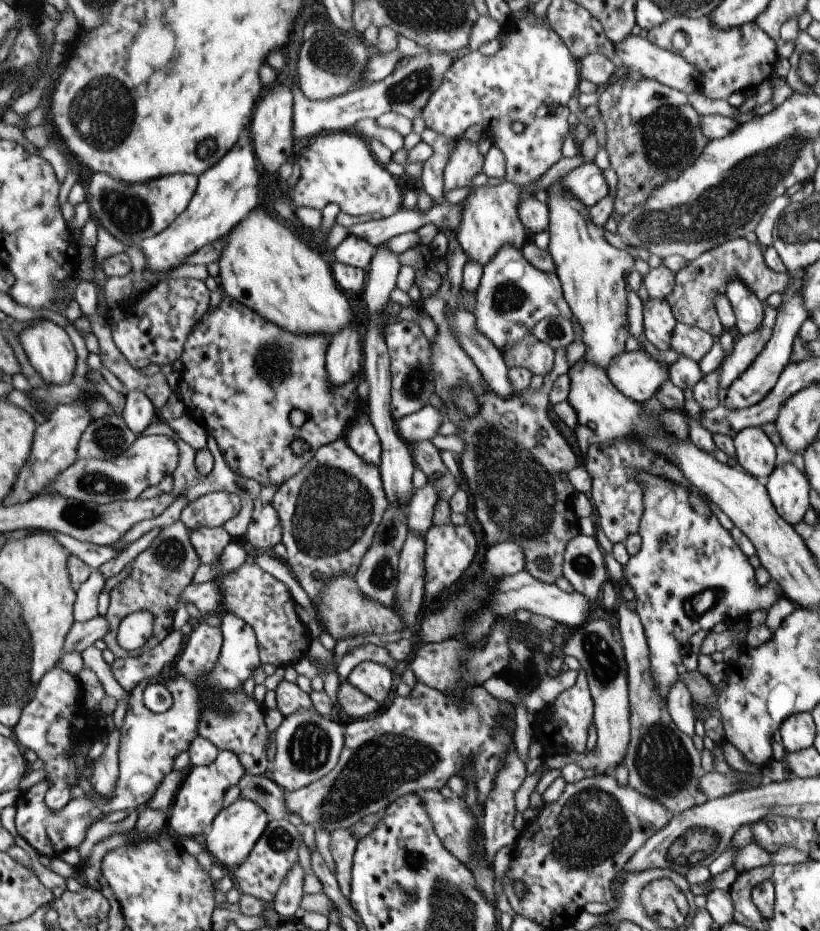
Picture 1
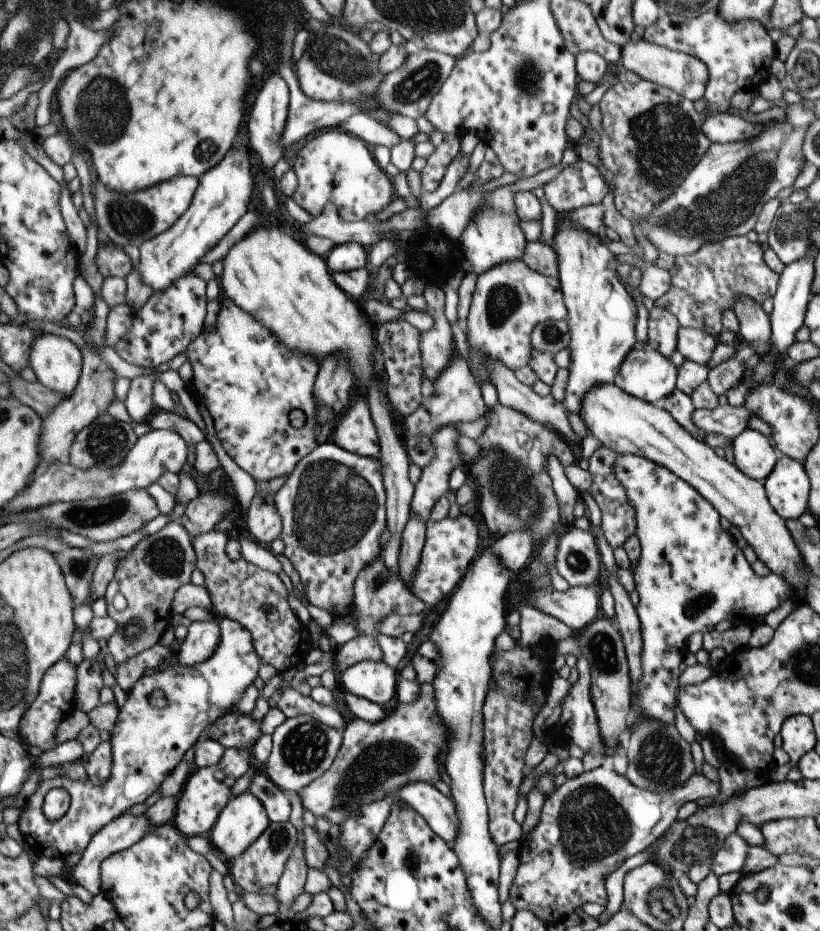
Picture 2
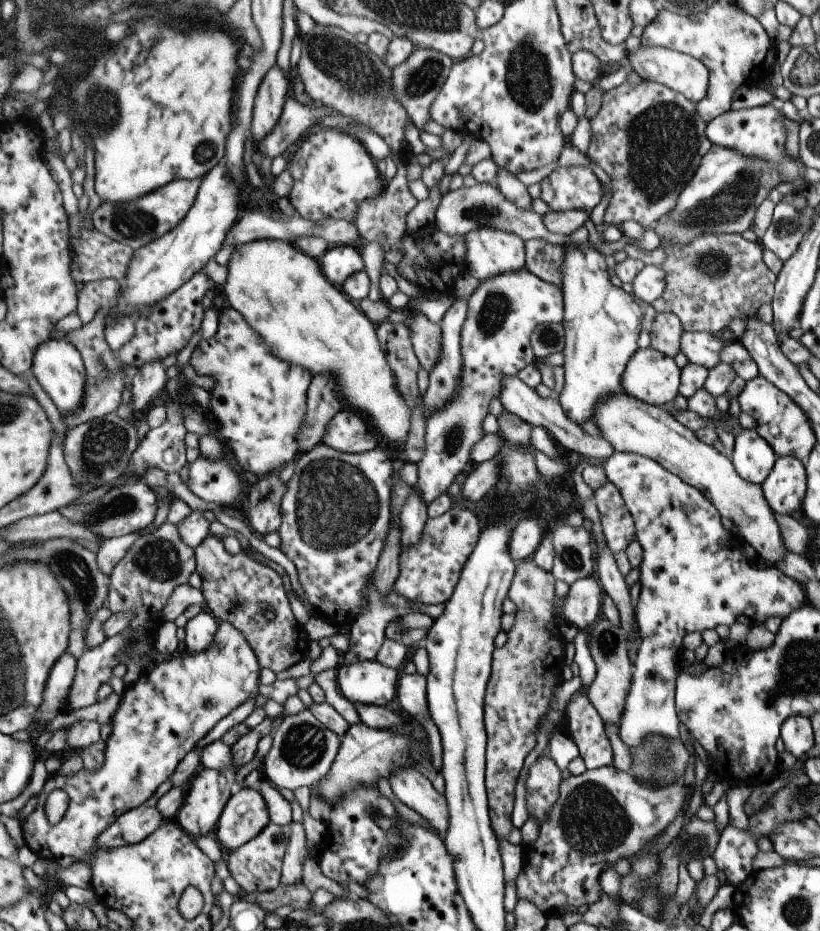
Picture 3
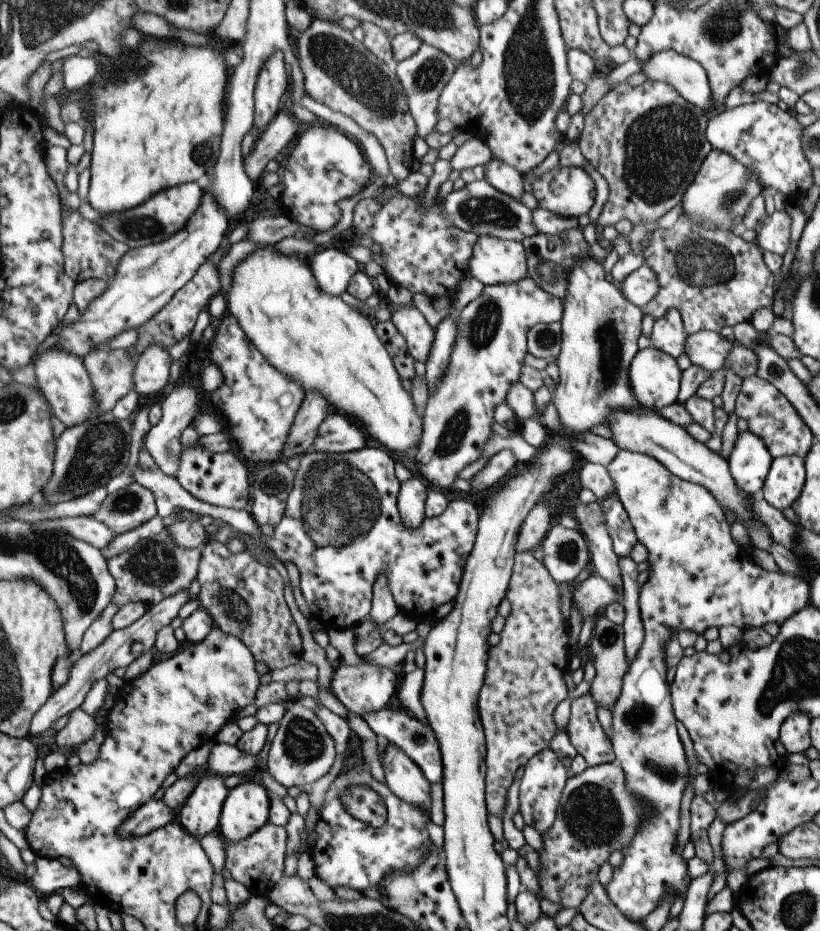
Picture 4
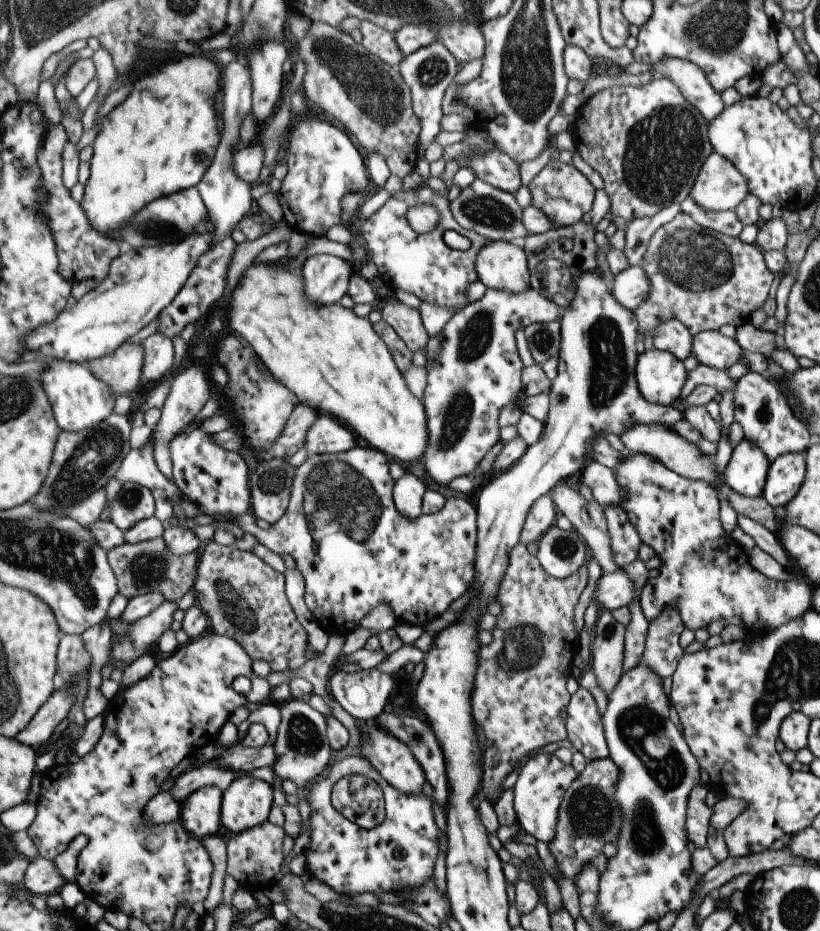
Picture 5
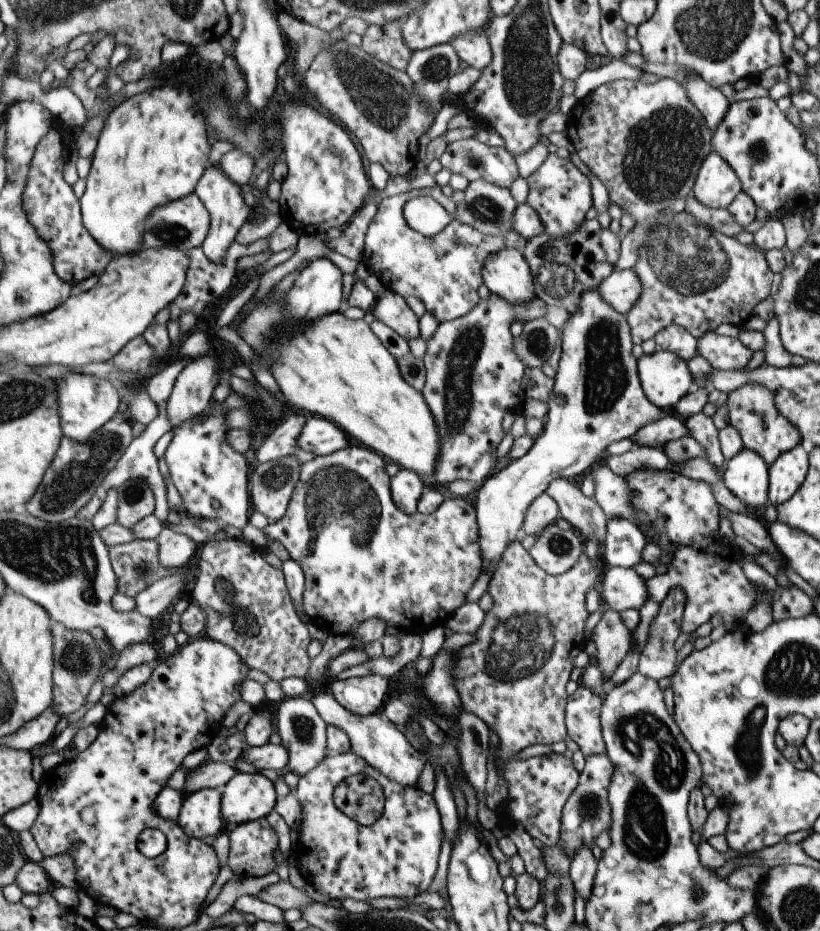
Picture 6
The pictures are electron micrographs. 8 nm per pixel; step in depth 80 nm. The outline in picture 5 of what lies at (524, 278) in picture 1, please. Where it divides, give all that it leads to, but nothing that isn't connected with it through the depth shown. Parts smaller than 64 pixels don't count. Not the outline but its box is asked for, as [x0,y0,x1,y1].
[420,286,557,486]

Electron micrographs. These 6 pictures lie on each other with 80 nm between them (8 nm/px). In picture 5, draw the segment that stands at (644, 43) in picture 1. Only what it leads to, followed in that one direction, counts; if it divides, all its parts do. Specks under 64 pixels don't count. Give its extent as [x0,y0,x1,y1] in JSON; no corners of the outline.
[650,57,725,122]

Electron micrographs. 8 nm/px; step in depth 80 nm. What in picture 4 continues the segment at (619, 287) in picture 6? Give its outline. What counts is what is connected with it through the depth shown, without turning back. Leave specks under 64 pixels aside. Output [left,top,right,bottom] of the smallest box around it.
[620,262,658,308]

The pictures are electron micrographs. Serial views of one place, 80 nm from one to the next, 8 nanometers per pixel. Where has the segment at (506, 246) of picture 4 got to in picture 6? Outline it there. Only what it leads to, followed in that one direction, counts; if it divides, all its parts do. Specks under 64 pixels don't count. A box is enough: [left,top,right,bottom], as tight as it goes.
[482,248,533,304]

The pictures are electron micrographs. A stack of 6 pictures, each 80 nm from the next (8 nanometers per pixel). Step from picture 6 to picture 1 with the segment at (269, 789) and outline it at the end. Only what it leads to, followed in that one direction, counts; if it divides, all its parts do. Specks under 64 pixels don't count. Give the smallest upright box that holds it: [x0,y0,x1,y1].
[202,797,267,873]

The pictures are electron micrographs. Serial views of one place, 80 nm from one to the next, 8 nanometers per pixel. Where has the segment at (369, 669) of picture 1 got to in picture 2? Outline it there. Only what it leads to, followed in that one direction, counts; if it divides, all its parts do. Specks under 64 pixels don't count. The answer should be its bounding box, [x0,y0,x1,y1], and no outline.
[337,660,397,706]

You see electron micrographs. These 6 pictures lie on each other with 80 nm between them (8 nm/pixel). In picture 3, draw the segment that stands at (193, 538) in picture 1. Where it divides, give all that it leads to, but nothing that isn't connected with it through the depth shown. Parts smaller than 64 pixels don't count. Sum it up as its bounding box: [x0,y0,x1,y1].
[192,534,309,675]

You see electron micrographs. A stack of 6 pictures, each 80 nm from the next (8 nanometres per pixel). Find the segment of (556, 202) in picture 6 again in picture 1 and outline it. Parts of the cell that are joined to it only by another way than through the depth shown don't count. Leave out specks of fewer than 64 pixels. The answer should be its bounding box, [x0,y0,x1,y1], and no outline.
[560,163,607,209]

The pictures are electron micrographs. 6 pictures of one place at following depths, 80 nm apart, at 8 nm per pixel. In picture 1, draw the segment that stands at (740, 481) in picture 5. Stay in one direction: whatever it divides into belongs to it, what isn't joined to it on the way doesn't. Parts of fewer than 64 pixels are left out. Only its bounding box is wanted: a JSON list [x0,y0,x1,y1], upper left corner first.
[732,427,775,486]

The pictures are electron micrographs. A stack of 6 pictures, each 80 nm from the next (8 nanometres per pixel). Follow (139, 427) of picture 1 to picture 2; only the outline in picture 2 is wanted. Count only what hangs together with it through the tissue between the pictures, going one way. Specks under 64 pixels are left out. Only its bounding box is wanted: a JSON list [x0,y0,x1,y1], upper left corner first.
[123,377,152,423]

